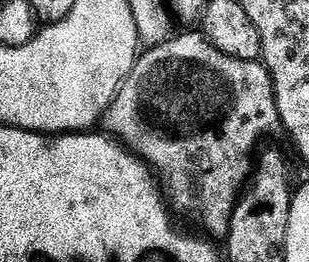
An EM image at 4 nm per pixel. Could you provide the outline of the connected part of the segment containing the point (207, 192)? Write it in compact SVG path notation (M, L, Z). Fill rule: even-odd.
M202 33L178 35L156 47L147 47L140 54L101 123L155 172L166 202L176 212L200 223L212 240L226 240L231 234L231 214L241 188L253 171L255 146L281 127L275 86L262 62L229 57Z

